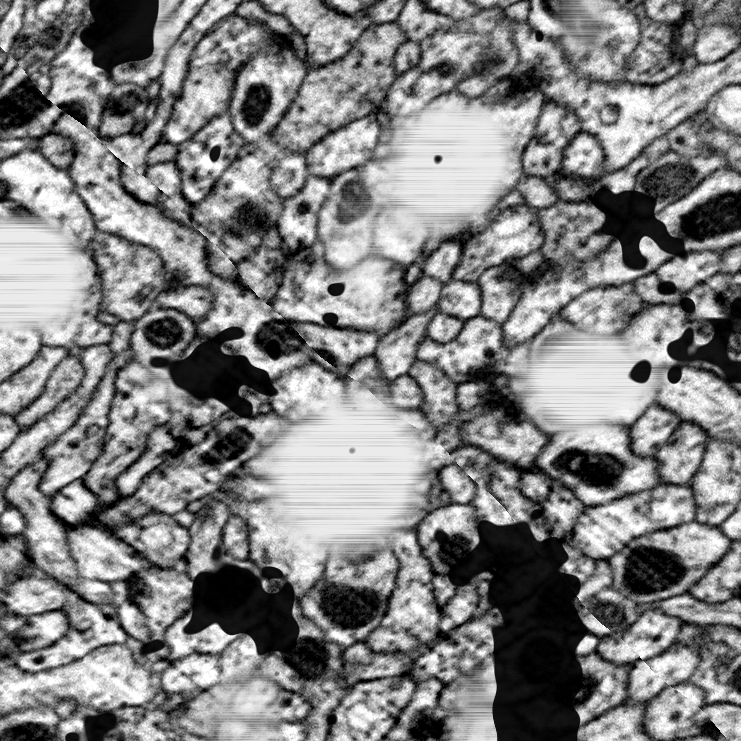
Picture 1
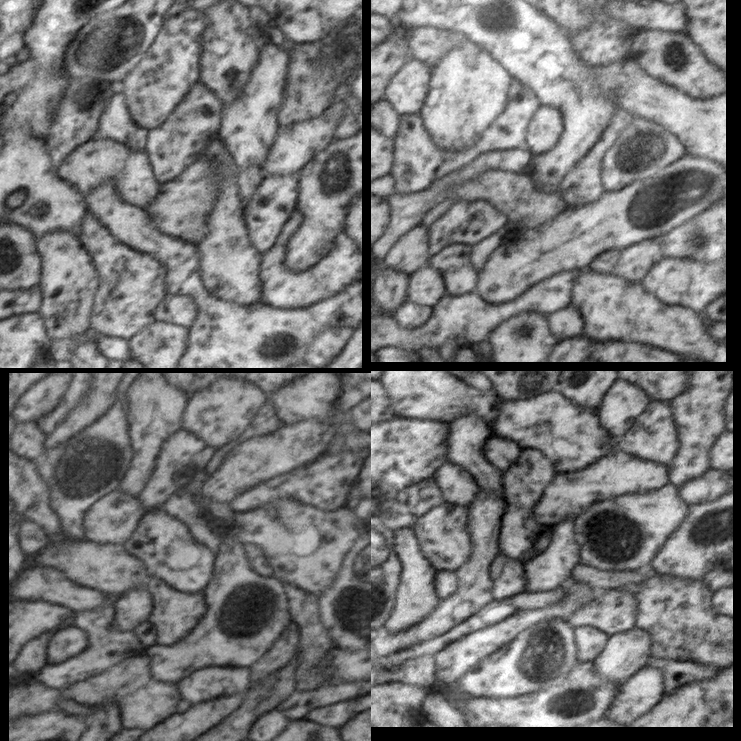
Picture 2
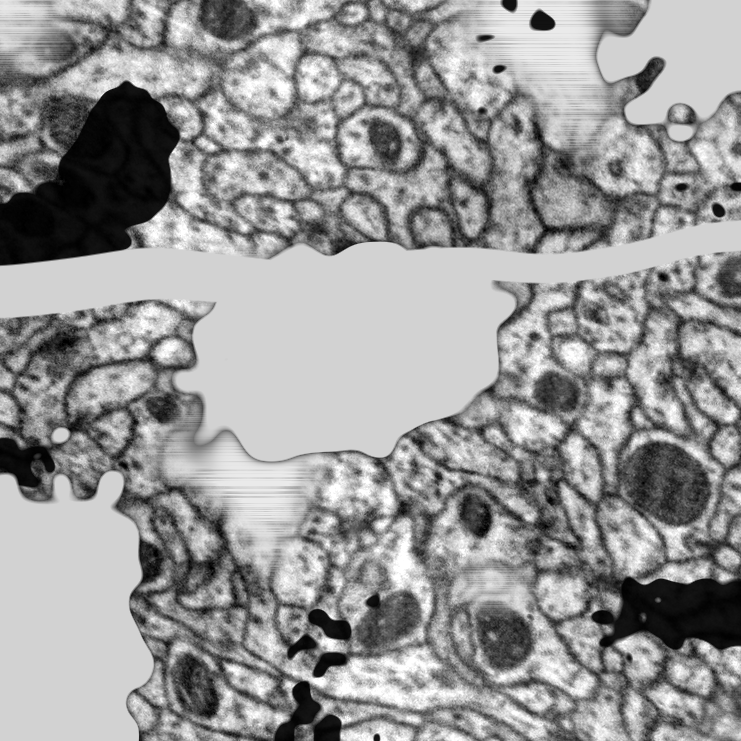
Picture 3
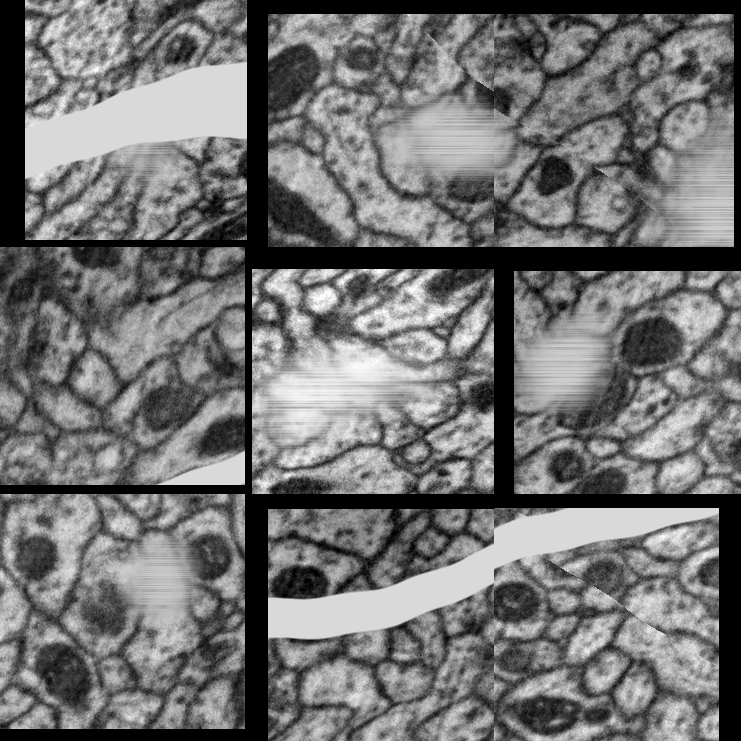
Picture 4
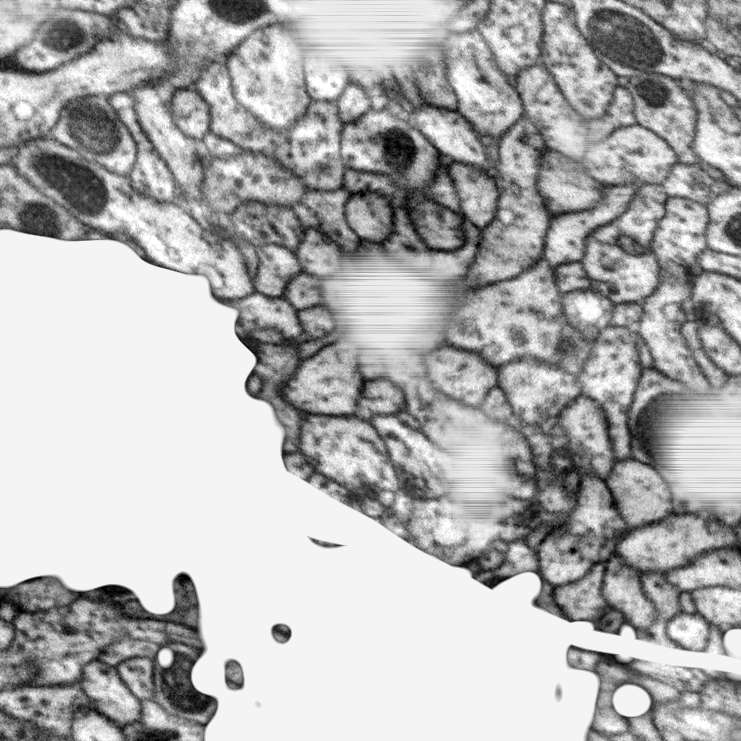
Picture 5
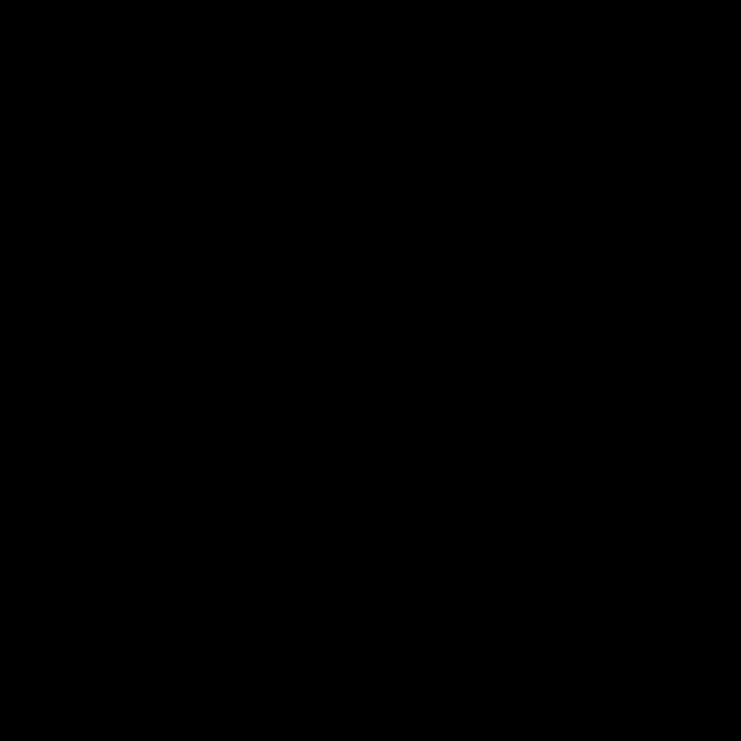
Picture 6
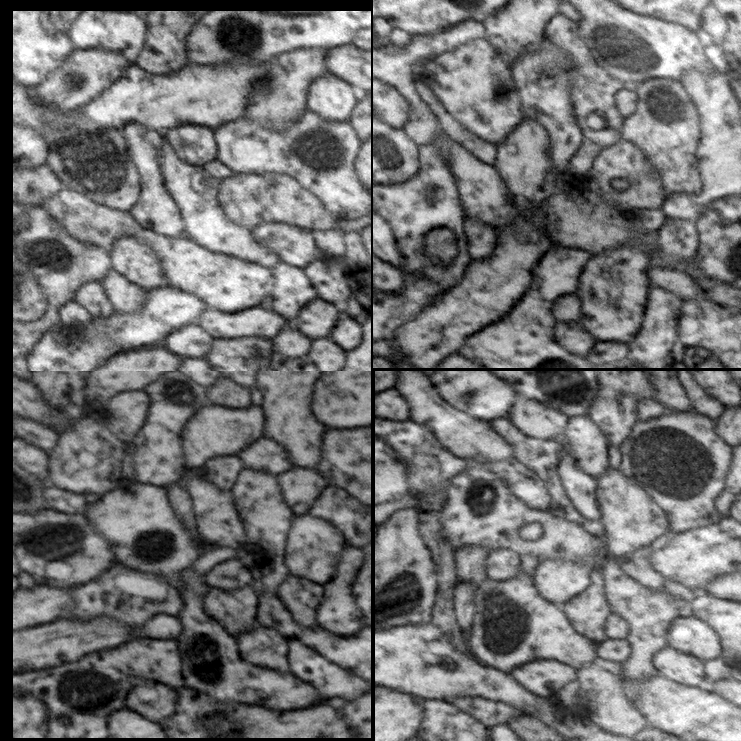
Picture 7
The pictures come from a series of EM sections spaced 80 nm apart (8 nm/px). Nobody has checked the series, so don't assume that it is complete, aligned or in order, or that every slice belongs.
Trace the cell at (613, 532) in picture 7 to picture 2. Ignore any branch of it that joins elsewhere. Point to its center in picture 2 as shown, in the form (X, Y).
(111, 520)

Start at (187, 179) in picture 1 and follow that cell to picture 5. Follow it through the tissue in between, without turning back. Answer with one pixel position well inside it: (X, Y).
(564, 130)

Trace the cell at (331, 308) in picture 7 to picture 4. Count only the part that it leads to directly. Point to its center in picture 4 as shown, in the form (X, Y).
(451, 516)

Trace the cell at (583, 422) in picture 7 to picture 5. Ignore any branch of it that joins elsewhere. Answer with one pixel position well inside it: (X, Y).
(588, 441)

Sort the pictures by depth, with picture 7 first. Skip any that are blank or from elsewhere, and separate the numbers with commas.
7, 3, 5, 2, 1, 4

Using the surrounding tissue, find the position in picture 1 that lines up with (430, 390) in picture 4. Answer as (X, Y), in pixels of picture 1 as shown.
(174, 584)

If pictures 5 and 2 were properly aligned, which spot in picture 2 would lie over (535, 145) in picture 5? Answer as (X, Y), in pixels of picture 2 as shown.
(204, 164)

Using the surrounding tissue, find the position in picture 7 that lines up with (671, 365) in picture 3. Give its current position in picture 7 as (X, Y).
(672, 350)

